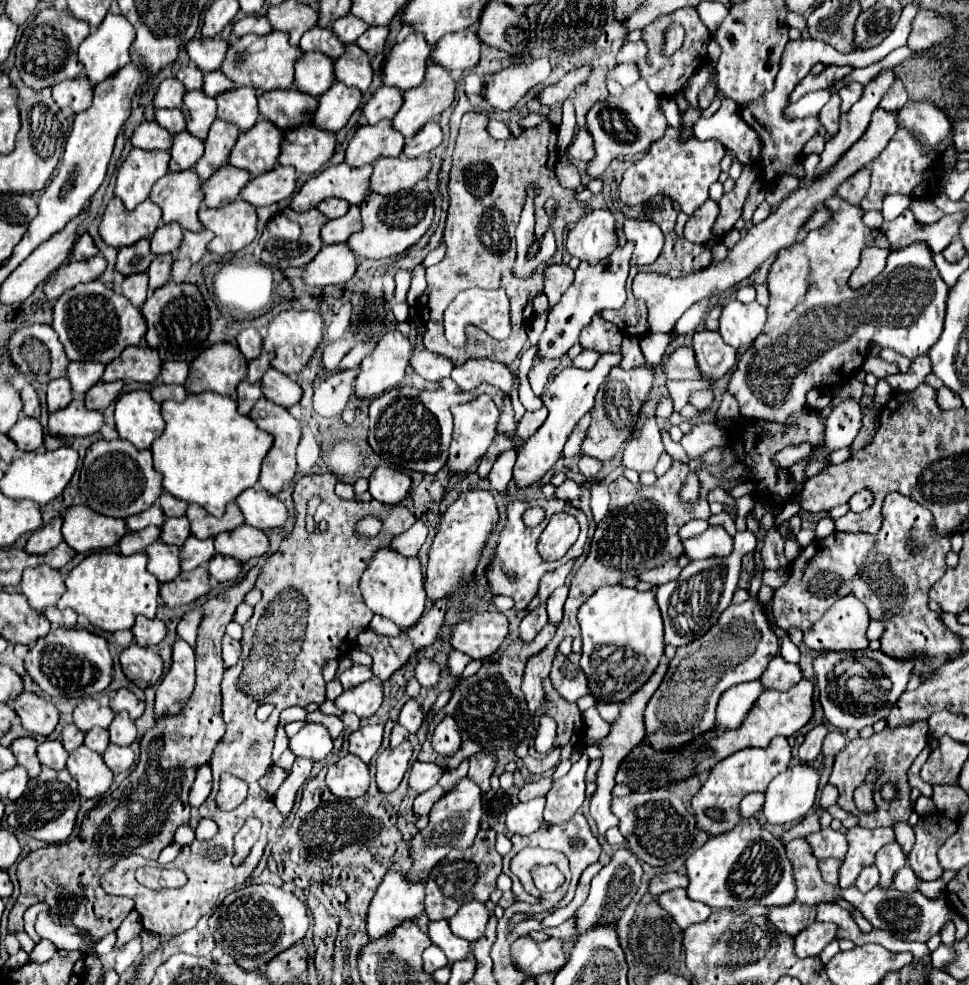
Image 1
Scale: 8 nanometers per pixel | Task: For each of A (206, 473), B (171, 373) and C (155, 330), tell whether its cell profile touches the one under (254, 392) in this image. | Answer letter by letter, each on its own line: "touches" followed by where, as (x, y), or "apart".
A: touches (237, 408)
B: apart
C: apart

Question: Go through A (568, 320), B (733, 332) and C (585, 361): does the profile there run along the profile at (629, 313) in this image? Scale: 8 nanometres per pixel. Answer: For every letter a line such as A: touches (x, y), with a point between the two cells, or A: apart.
A: touches (615, 308)
B: apart
C: apart

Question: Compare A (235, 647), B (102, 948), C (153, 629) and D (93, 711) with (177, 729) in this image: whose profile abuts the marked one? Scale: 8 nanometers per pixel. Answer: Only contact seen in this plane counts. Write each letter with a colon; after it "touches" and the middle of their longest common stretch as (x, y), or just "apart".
A: touches (221, 652)
B: touches (105, 935)
C: apart
D: apart

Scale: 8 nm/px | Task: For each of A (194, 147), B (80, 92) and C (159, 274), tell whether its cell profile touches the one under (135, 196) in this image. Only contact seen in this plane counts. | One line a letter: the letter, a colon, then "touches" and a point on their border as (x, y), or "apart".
A: touches (169, 160)
B: apart
C: apart

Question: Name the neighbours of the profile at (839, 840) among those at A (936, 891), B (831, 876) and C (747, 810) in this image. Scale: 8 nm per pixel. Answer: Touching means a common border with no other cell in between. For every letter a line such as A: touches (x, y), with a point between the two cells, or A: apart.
A: apart
B: touches (830, 857)
C: apart

